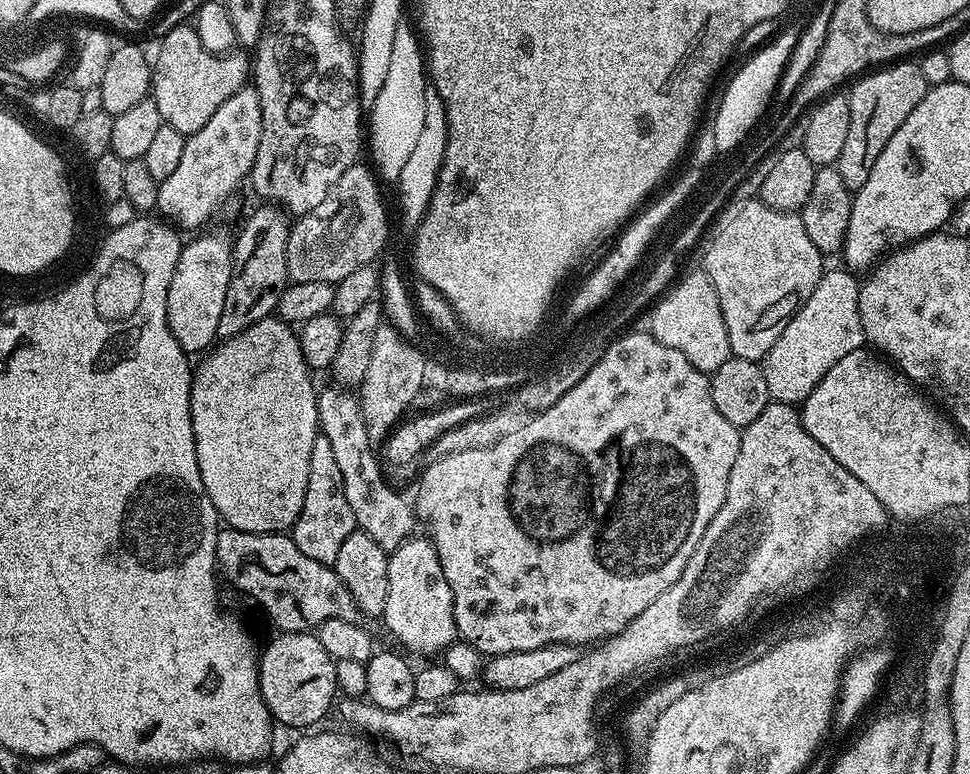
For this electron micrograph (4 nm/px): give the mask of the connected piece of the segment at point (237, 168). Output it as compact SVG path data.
M254 86L242 87L233 96L226 98L226 102L222 102L222 106L218 106L218 110L214 110L210 122L206 122L206 126L202 126L202 130L198 130L195 134L185 139L182 159L178 161L174 174L170 174L170 178L160 181L155 211L165 221L171 222L181 229L203 229L205 227L203 224L227 202L228 195L243 180L245 183L249 179L254 166L254 158L258 154L258 142L261 138L262 102L258 102L258 90Z

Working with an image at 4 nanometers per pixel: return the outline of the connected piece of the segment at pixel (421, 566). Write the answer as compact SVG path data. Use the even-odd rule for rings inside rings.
M413 534L409 536L406 542L402 542L402 546L398 546L391 552L388 558L388 581L386 582L386 606L384 607L384 614L382 617L382 623L388 627L388 632L401 644L401 649L409 648L412 652L417 652L420 656L428 656L424 658L432 658L437 654L443 653L447 650L451 644L457 643L458 637L456 635L456 623L454 622L454 598L452 597L452 591L450 590L450 582L446 582L446 574L442 574L442 562L438 562L438 554L436 553L436 547L433 546L431 540L424 534Z

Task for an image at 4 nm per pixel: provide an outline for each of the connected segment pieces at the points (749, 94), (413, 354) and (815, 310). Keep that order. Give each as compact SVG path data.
M794 34L776 37L770 44L754 53L748 62L737 70L728 86L725 86L722 94L726 100L716 124L716 138L718 138L720 148L730 148L732 144L736 144L742 138L742 134L748 130L748 126L756 123L767 110L797 40L798 37Z
M383 322L374 333L370 362L364 380L358 387L358 399L362 418L366 422L366 434L374 442L388 439L389 432L401 423L402 417L409 411L407 408L411 406L412 399L424 388L422 370L426 356L416 348L419 347L413 341L404 339L400 335L400 329L393 324Z
M829 267L822 274L814 294L786 322L786 330L778 334L778 342L764 355L762 367L766 390L777 404L799 405L826 378L826 370L846 354L865 347L862 318L858 310L860 284L847 267Z

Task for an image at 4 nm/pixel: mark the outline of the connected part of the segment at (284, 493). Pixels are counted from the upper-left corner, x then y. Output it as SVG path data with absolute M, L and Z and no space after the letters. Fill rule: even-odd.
M270 315L264 320L254 322L254 326L242 330L242 334L217 343L201 360L204 361L200 365L198 363L195 365L192 374L190 418L194 426L194 442L198 454L198 470L202 474L202 486L206 486L206 494L210 494L210 502L214 502L216 513L227 527L237 528L243 532L287 533L296 523L298 514L302 510L302 498L306 498L306 478L310 474L310 450L320 432L320 415L316 405L318 388L317 385L312 385L313 373L302 354L297 329L287 324L285 320Z

